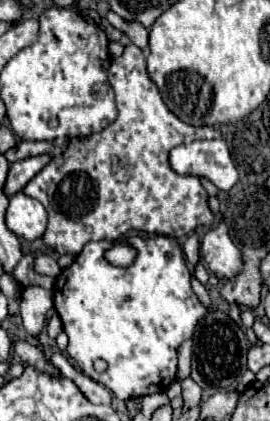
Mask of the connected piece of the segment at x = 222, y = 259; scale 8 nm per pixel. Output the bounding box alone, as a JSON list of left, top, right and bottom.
[201,220,243,278]

